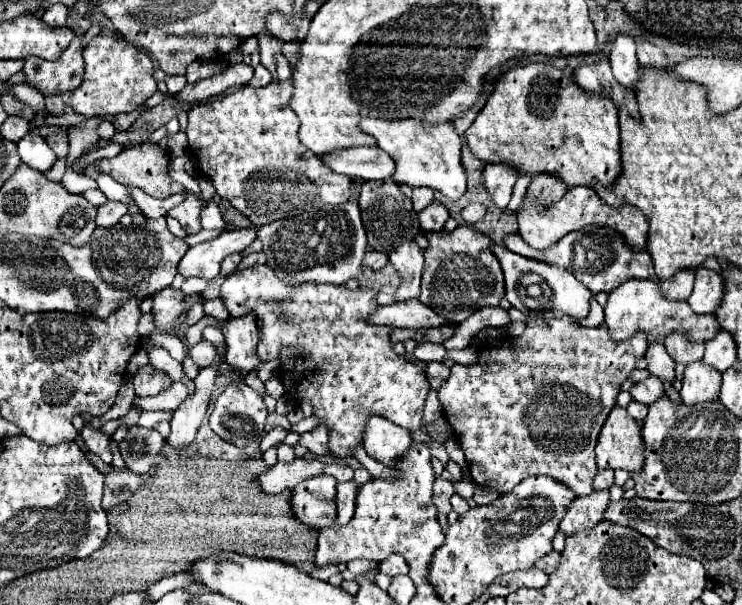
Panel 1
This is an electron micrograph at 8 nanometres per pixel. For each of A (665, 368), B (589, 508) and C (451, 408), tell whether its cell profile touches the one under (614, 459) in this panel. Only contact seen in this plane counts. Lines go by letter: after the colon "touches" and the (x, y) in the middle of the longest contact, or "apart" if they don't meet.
A: apart
B: apart
C: touches (598, 437)

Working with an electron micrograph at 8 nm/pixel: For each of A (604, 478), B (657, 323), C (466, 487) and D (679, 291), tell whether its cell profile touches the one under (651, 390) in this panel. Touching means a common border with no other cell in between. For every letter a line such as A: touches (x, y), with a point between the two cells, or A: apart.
A: apart
B: apart
C: apart
D: apart

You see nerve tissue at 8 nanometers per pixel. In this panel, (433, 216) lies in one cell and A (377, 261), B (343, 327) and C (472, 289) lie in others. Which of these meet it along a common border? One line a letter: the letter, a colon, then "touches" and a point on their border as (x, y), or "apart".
A: apart
B: apart
C: touches (431, 232)

